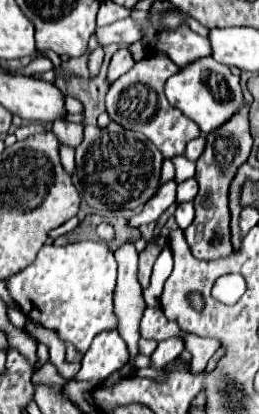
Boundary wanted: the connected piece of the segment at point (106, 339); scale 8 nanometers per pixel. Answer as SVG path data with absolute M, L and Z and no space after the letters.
M103 330L103 334L95 336L87 354L83 354L81 370L77 372L75 380L85 380L97 386L115 370L119 370L127 360L127 344L117 334L117 330Z

